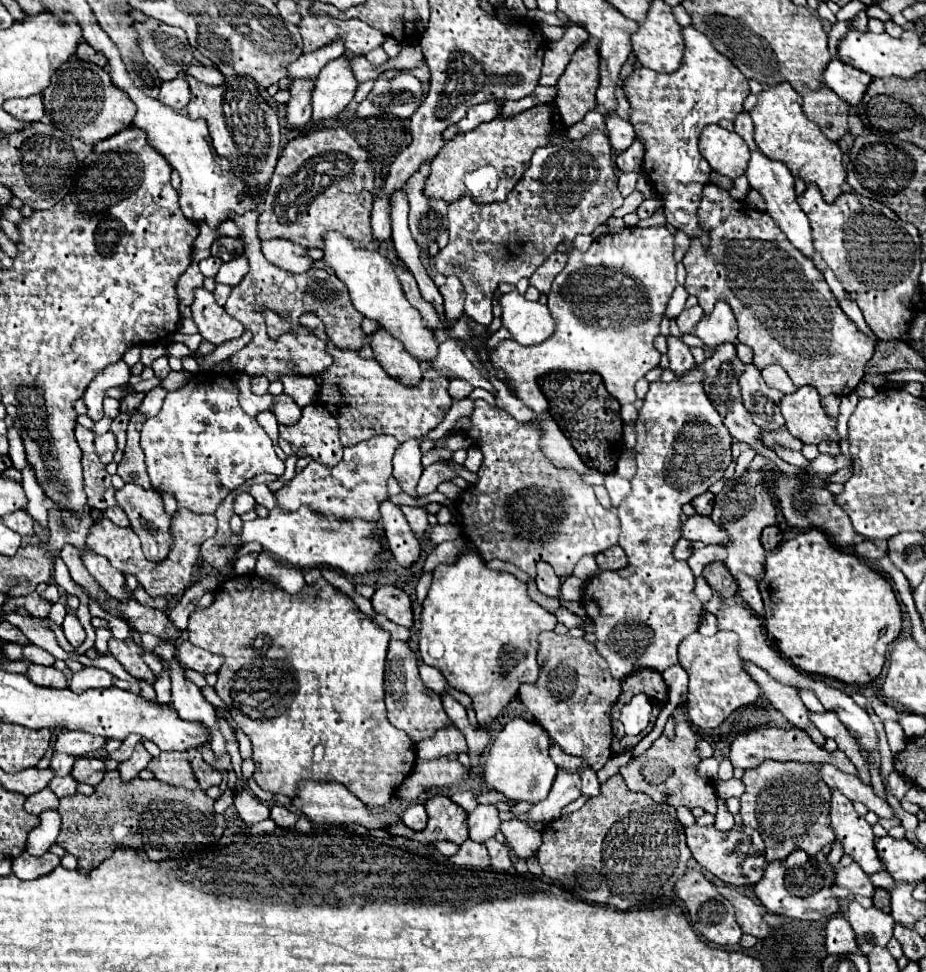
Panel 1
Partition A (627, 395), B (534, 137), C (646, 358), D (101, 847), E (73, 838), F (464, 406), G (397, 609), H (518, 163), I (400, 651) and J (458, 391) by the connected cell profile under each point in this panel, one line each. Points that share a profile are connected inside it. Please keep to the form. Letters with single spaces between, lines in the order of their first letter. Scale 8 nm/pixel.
A C
B H
D E
F
G
I
J

